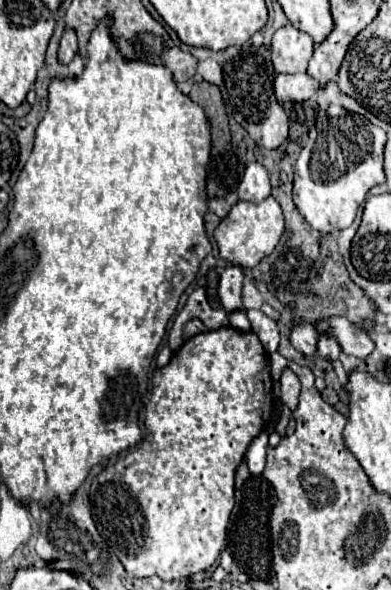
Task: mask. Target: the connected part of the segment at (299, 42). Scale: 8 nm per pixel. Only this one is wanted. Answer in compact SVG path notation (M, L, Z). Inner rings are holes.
M293 25L279 29L271 43L271 61L277 73L307 71L307 63L313 57L313 39Z

